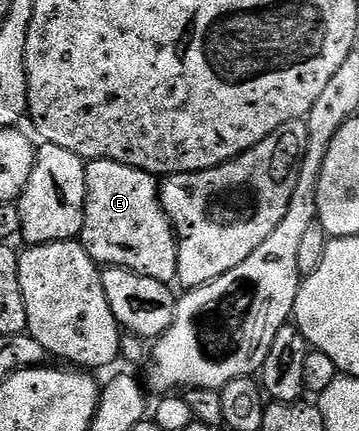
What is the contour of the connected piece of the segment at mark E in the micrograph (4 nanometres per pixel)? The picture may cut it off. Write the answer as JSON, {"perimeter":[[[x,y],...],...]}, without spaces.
{"perimeter":[[[93,160],[85,170],[85,214],[83,228],[77,237],[89,258],[100,266],[108,268],[124,268],[130,272],[141,274],[145,278],[157,278],[157,282],[170,285],[177,277],[179,261],[179,241],[170,218],[159,201],[160,181],[145,170],[137,170],[133,166],[125,166],[112,160]]]}

